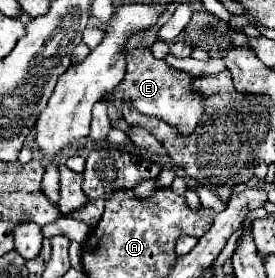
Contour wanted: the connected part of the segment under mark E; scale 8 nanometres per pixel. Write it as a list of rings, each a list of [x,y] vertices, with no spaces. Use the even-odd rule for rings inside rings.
[[[127,49],[125,51],[125,61],[127,61],[127,73],[123,83],[117,85],[117,91],[111,91],[109,95],[103,95],[103,103],[115,109],[121,109],[123,105],[135,107],[139,113],[147,117],[161,119],[169,123],[177,135],[187,137],[195,131],[203,107],[205,107],[205,97],[193,87],[195,79],[191,73],[179,71],[175,67],[169,67],[165,61],[155,59],[149,49]]]

